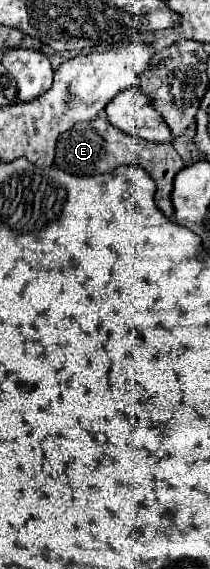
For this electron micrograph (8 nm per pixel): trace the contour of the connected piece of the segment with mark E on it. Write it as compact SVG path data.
M104 115L98 119L78 123L66 133L60 135L58 145L56 145L56 155L54 163L58 169L76 173L76 175L96 175L96 173L110 173L120 165L138 165L142 167L154 181L156 181L156 205L158 209L166 215L172 217L172 207L170 207L170 191L172 191L172 181L178 171L186 167L182 157L176 153L172 143L150 143L146 139L126 135L126 131L118 131L114 125L106 121Z

